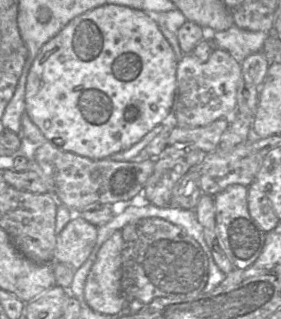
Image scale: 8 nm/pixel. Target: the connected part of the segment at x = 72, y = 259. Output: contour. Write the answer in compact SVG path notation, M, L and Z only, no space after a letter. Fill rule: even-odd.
M71 212L71 219L57 235L54 260L79 268L95 245L97 227L73 213Z

